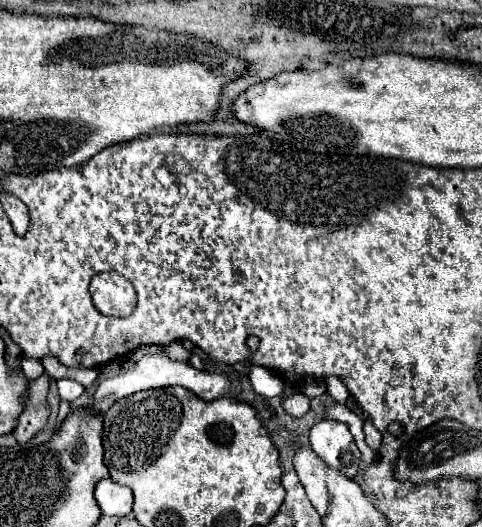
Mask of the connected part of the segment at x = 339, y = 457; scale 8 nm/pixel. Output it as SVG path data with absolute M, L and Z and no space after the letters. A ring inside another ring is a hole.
M322 420L310 430L310 446L320 458L348 478L354 478L360 464L360 450L348 430L348 424L338 420Z

